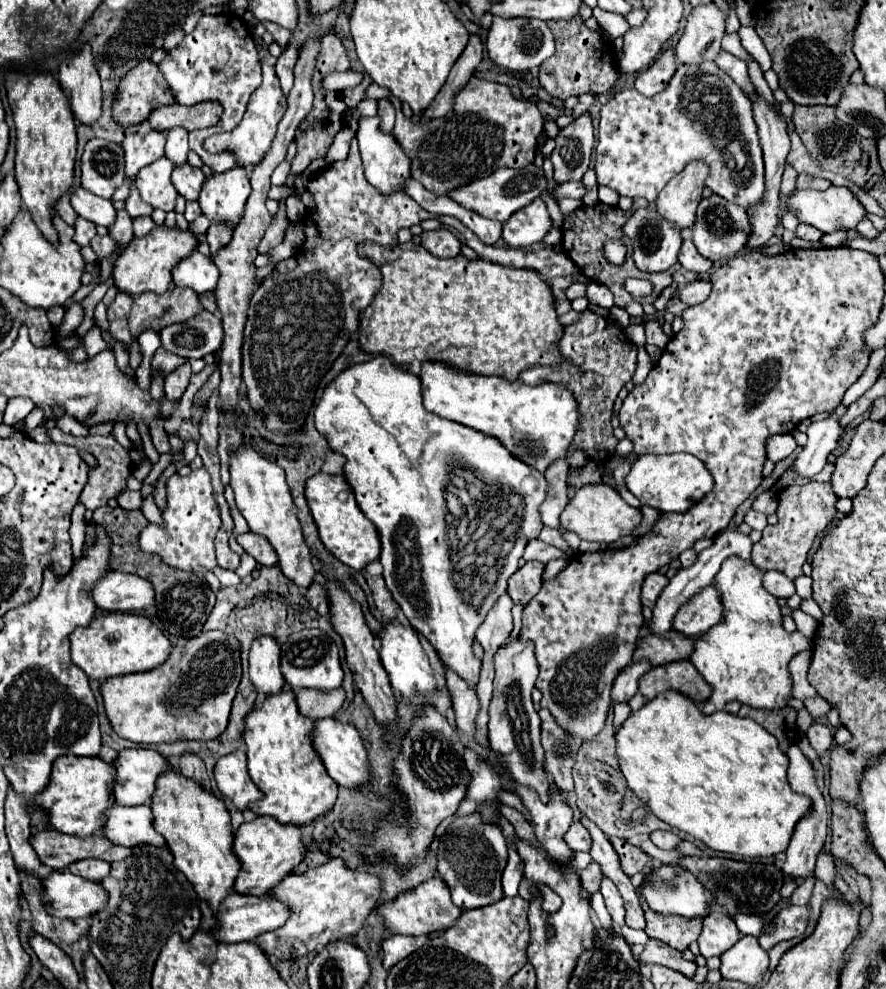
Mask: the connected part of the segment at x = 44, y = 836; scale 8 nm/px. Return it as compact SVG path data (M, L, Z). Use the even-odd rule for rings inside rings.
M44 829L32 835L30 839L32 847L36 847L36 855L42 865L52 867L56 871L66 869L70 863L80 859L102 859L108 863L126 859L132 851L126 847L118 847L104 839L102 835L90 835L90 837L76 837L76 835L64 835L54 829Z

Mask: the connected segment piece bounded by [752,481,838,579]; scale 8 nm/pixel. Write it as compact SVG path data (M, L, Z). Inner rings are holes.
M808 483L808 485L792 485L780 491L778 495L778 525L768 525L762 531L762 539L752 545L752 561L764 571L780 571L790 579L802 575L802 565L806 563L806 555L814 543L814 539L828 527L828 523L836 515L838 497L832 491L830 483Z

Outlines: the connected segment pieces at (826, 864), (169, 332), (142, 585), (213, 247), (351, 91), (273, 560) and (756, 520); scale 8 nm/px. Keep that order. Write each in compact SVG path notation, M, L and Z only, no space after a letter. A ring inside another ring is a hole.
M820 853L820 855L818 855L814 875L816 875L816 879L824 881L824 883L834 891L834 897L840 897L840 893L838 893L836 887L834 887L836 871L834 871L834 857L832 857L832 855L828 855L828 853Z
M200 311L200 315L194 315L184 323L168 325L158 333L160 343L168 353L186 359L202 359L204 355L216 353L220 349L224 337L220 317Z
M110 571L92 587L92 599L102 611L142 611L154 605L154 587L130 573Z
M212 223L210 229L208 229L208 233L206 233L206 241L208 241L208 245L210 245L210 255L216 255L216 251L218 251L220 247L228 245L230 239L232 239L232 233L234 233L234 229Z
M368 74L364 75L362 83L354 88L348 88L340 92L340 98L350 108L357 107L357 105L365 98L366 90L372 83L372 79Z
M244 533L244 535L236 535L236 541L238 541L238 543L242 545L242 549L244 549L248 555L252 555L260 565L264 565L264 567L278 565L278 557L276 557L272 545L270 545L264 537L260 537L260 535L256 535L256 533Z
M750 509L750 511L746 513L744 521L746 521L752 529L758 529L758 531L762 531L762 529L766 527L766 515L764 515L764 513L758 513L758 511L754 511L754 509Z

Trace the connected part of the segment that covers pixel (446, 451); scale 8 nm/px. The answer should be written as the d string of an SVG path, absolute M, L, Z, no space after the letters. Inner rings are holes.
M378 355L368 363L342 371L324 389L324 395L314 411L314 423L316 429L328 439L330 449L346 457L344 475L352 491L356 491L356 503L360 511L378 527L382 541L382 577L390 595L400 605L412 629L430 641L440 661L474 689L482 665L482 661L472 653L476 629L482 625L496 599L506 593L508 579L518 569L516 565L522 559L526 543L536 539L542 531L542 521L538 515L538 507L544 501L542 473L508 455L508 451L494 437L428 413L422 405L420 379L392 365L386 355ZM454 461L462 461L468 469L482 475L482 481L496 485L498 489L496 523L482 525L482 535L468 535L468 541L462 533L456 533L456 525L452 525L454 517L450 515L444 497Z

